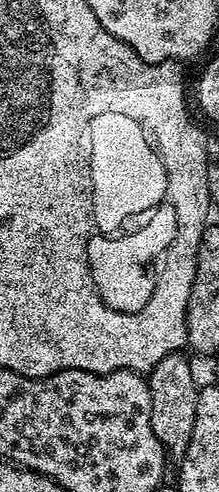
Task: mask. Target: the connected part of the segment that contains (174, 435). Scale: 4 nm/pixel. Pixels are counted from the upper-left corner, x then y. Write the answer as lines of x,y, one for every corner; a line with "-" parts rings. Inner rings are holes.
178,351
159,359
155,367
147,375
151,391
151,431
155,431
155,439
163,446
174,462
180,463
185,458
187,447
191,443
191,431
195,431
195,407
199,384
193,374
193,365
185,358
184,352

